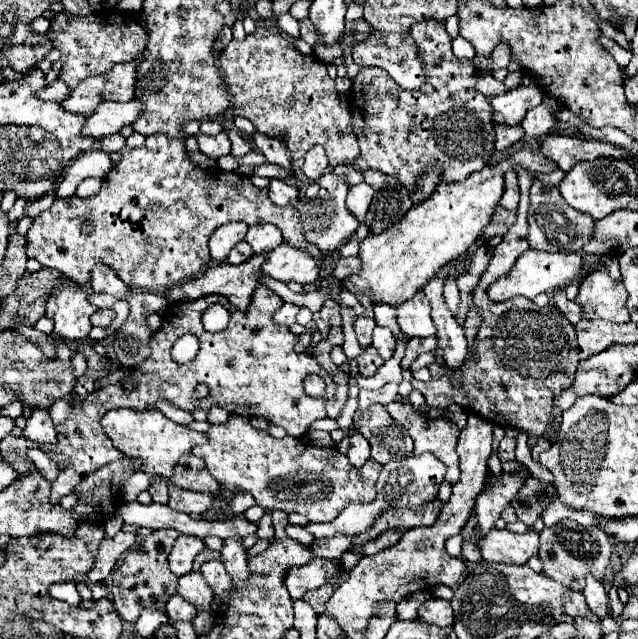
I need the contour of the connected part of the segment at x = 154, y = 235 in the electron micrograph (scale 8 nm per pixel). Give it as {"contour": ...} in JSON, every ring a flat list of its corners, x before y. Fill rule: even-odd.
{"contour":[[150,135,146,143,138,149,124,147,120,151,122,161,116,163,110,173,102,181,102,189,98,195,80,199,80,197,66,197,56,199,50,209,42,211,30,231,26,233,26,255,40,261,42,267,52,267,76,281,78,285,90,283,90,273,96,265,108,265,116,271,116,275,128,283,136,291,152,291,164,293,168,287,176,283,184,283,196,275,200,275,208,263,208,239,210,235,228,221,244,221,246,225,258,223,272,223,276,225,282,235,284,243,306,249,308,255,322,263,322,253,304,239,300,229,300,219,292,207,276,207,268,199,268,189,260,189,252,185,250,177,240,173,222,171,220,167,214,169,200,169,194,167,188,159,188,151,182,139,168,139,166,135],[82,223,92,223,94,231,82,233]]}

